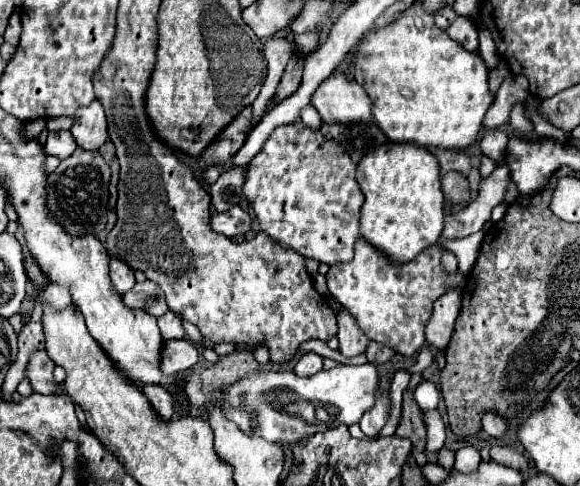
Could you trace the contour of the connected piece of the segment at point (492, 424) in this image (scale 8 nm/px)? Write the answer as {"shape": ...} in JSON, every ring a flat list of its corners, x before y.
{"shape":[[485,413,483,415,483,431,491,437,501,437,505,433,505,421,497,413]]}

